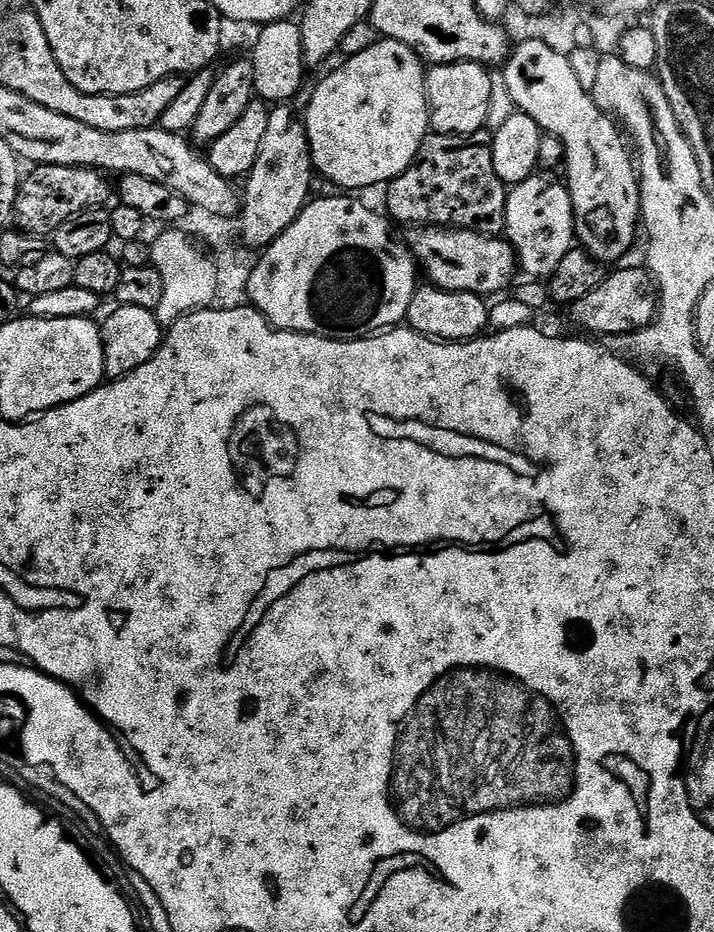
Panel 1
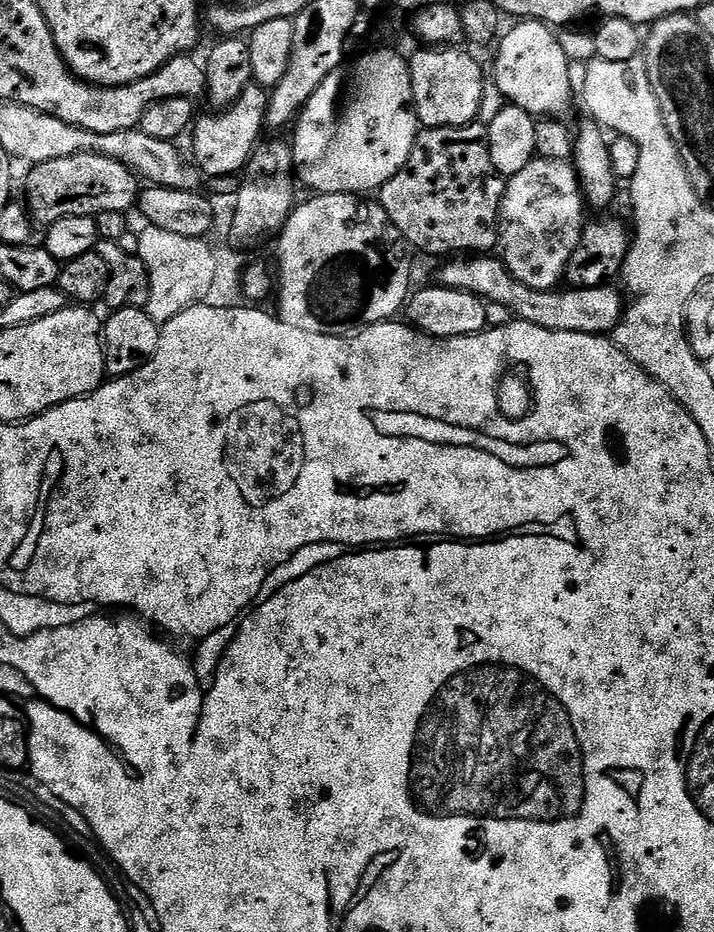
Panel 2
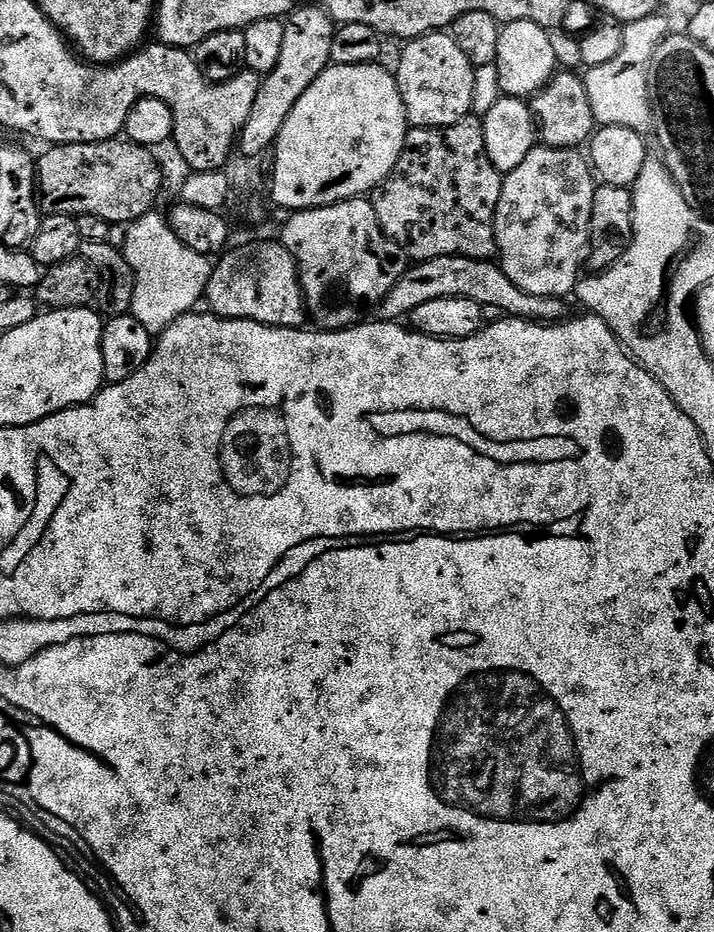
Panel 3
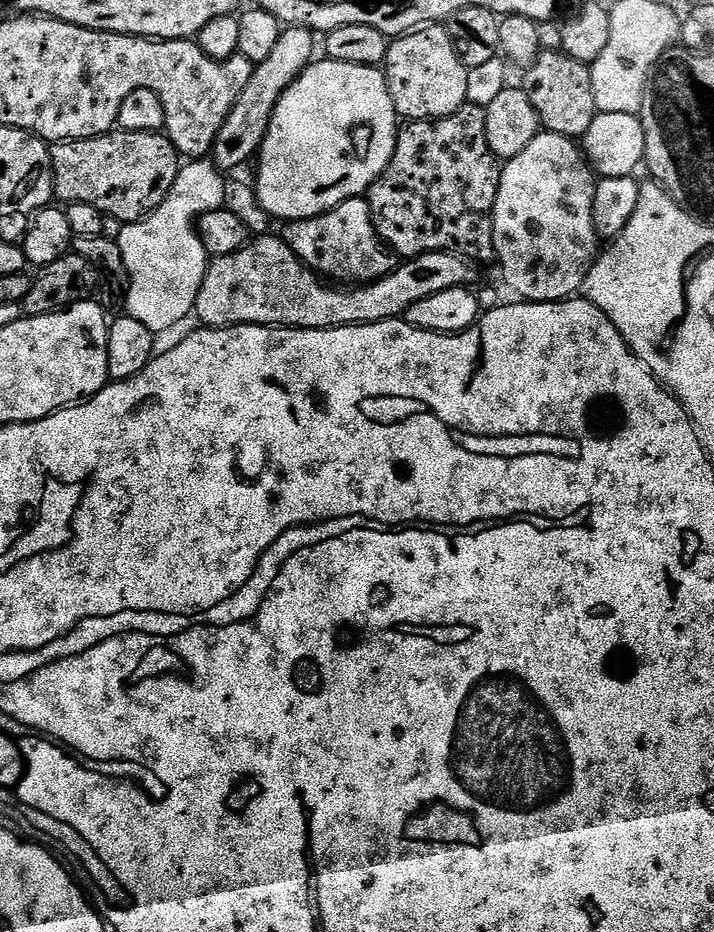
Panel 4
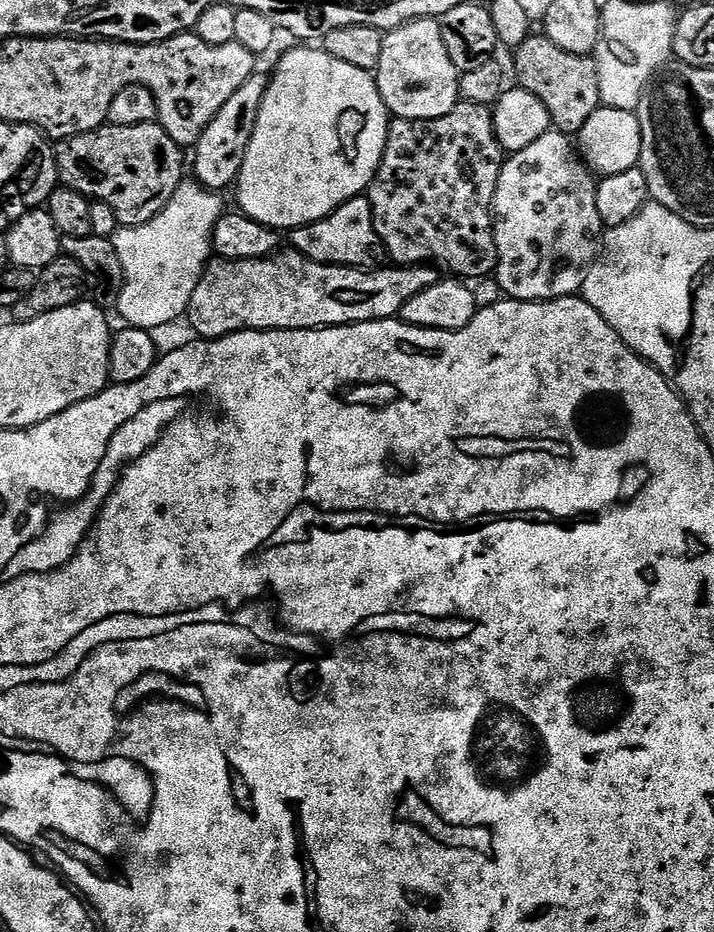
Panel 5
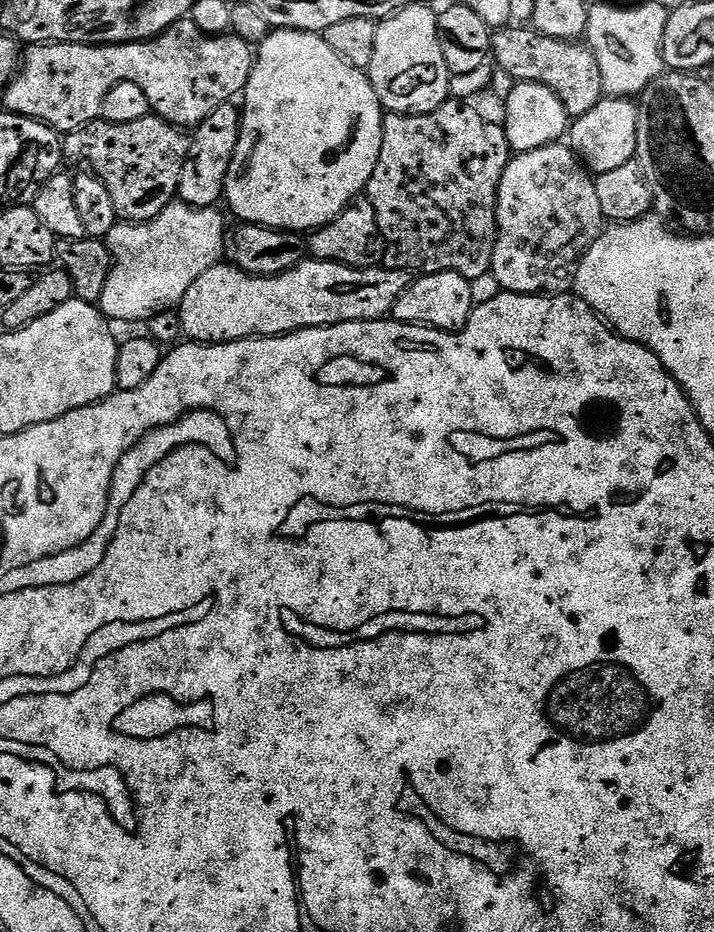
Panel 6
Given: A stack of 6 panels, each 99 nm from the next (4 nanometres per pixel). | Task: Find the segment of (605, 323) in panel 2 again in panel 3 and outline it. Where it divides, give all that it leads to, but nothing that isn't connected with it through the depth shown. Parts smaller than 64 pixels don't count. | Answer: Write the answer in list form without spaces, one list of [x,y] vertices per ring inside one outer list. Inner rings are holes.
[[[439,256],[413,263],[404,271],[402,278],[398,278],[396,285],[380,300],[379,319],[384,322],[403,321],[411,317],[412,311],[422,306],[422,302],[434,302],[434,298],[466,298],[481,306],[494,306],[497,313],[517,320],[560,322],[569,315],[564,305],[567,303],[561,297],[542,298],[538,294],[526,294],[526,290],[518,290],[518,286],[506,278],[499,263],[465,256]]]

